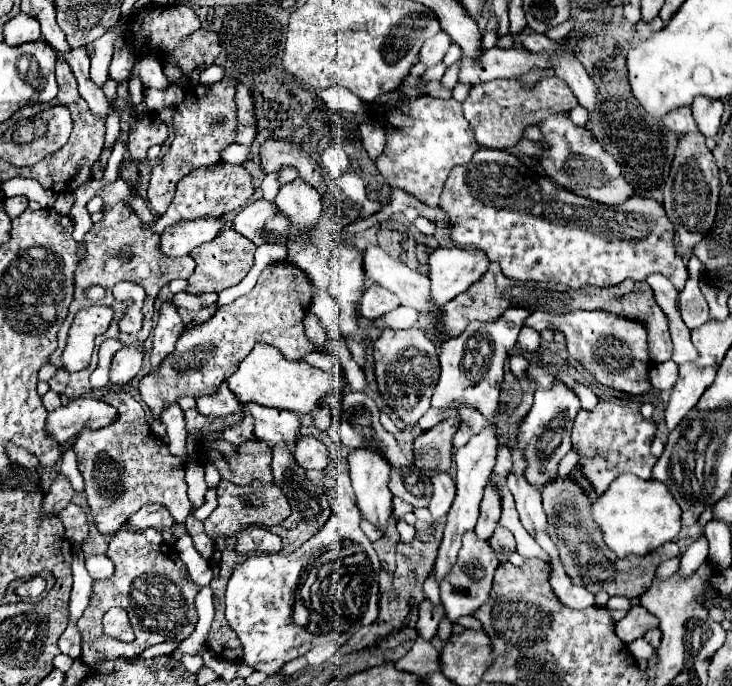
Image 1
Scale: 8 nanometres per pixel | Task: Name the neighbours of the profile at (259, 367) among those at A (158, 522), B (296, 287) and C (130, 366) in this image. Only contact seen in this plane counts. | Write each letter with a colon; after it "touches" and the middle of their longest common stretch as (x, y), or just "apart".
A: apart
B: touches (269, 345)
C: apart

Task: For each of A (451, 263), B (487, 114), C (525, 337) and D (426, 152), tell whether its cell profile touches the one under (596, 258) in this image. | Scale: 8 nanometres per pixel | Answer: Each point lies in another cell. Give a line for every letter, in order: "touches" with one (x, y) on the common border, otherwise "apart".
A: touches (476, 248)
B: touches (496, 148)
C: apart
D: touches (449, 174)

